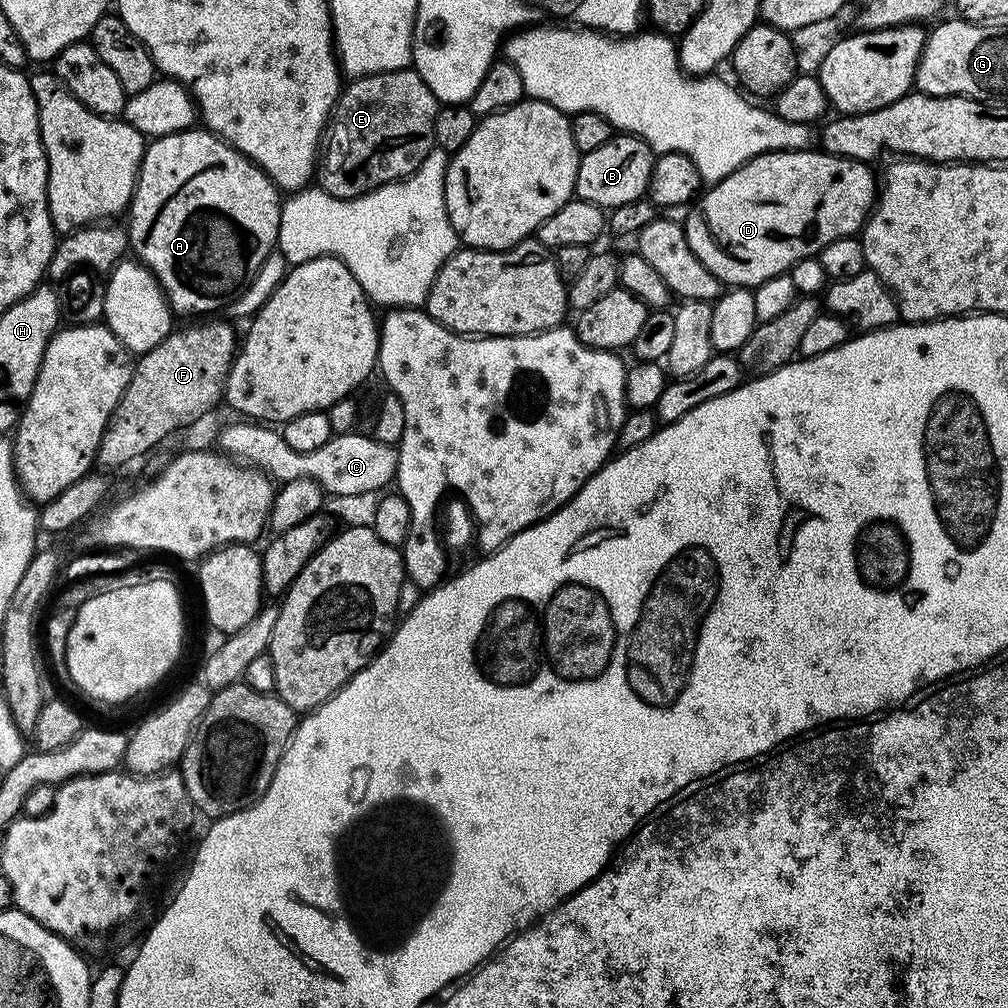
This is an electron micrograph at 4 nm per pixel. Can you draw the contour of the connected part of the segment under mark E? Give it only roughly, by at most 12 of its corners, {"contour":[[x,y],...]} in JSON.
{"contour":[[411,67],[343,85],[315,179],[342,202],[413,176],[442,107]]}

